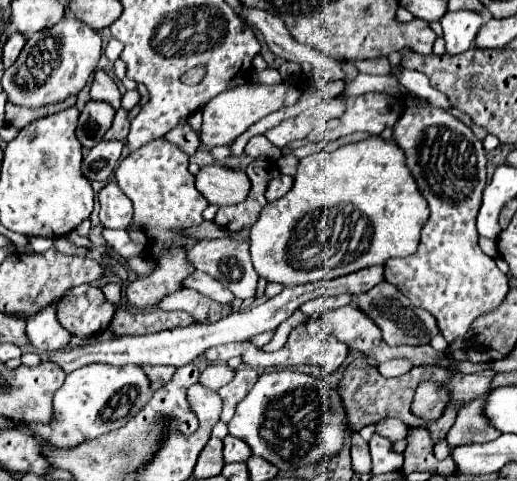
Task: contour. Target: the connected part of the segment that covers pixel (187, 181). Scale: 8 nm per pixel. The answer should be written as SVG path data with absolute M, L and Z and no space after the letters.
M161 137L149 141L147 145L143 145L143 149L137 149L129 157L125 157L115 171L119 189L133 203L133 223L145 229L151 243L149 255L153 255L155 261L155 271L149 277L135 279L127 289L127 299L137 309L155 307L163 297L179 291L181 281L193 273L193 265L187 263L185 251L195 241L181 237L177 231L199 225L203 221L201 211L207 209L209 203L195 189L195 177L189 173L187 165L189 155L169 143L165 137Z

